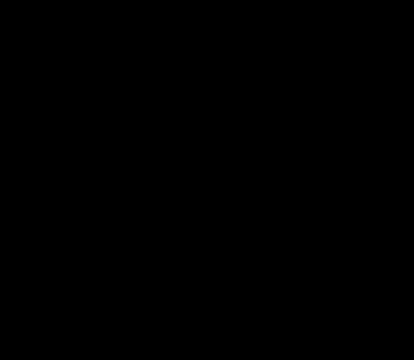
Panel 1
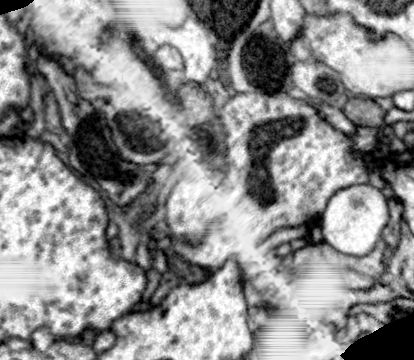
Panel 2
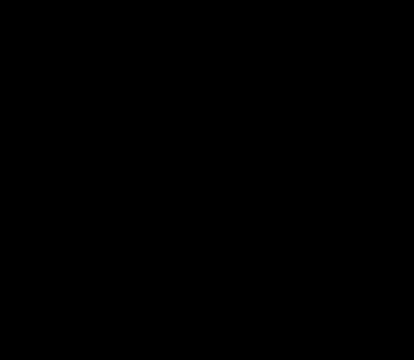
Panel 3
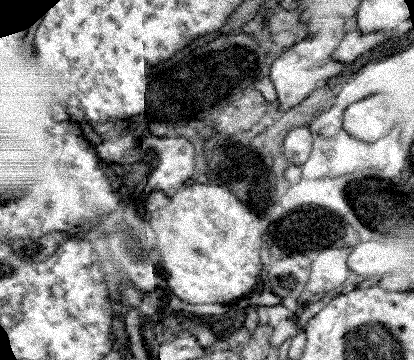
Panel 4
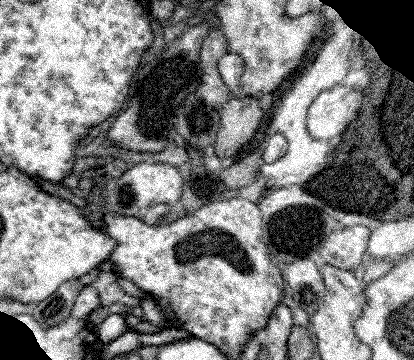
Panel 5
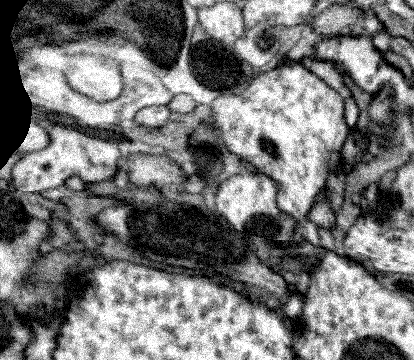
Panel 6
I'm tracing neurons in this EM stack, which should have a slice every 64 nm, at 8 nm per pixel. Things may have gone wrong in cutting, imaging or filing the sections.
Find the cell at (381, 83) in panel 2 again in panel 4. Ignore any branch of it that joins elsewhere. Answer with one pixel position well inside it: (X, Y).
(286, 328)

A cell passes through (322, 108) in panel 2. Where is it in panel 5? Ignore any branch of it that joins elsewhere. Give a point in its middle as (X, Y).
(268, 349)

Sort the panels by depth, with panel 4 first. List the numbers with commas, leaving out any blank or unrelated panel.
4, 6, 5, 2

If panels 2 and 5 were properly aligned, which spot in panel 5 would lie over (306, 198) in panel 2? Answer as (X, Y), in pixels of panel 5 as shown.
(192, 313)

